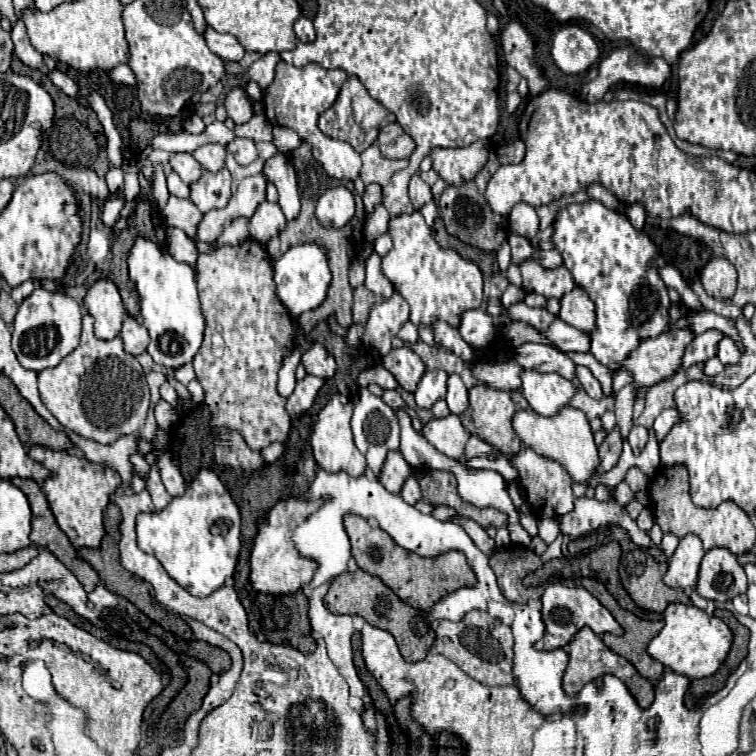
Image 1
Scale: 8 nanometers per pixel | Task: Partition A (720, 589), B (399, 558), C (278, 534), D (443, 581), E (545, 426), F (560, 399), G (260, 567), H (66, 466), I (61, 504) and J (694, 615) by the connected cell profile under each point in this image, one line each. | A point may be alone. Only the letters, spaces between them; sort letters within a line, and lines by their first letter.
A
B D
C G
E
F
H I
J

